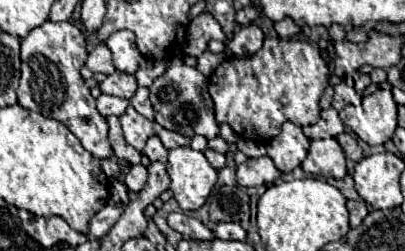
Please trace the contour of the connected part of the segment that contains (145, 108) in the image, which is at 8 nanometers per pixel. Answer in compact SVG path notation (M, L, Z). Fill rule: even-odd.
M141 87L141 89L129 99L129 103L135 107L137 113L141 113L141 115L147 117L149 121L153 121L155 111L153 111L153 107L151 107L151 101L149 101L149 89L147 89L147 87Z

